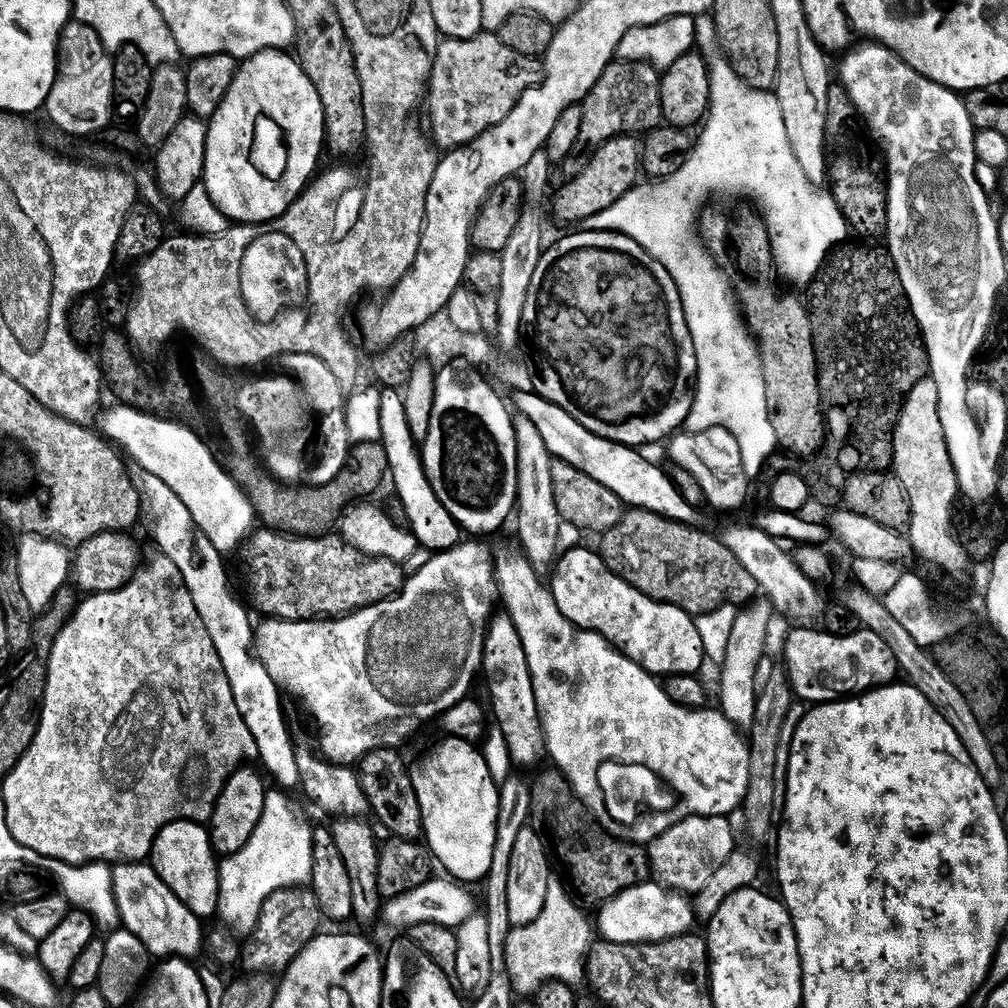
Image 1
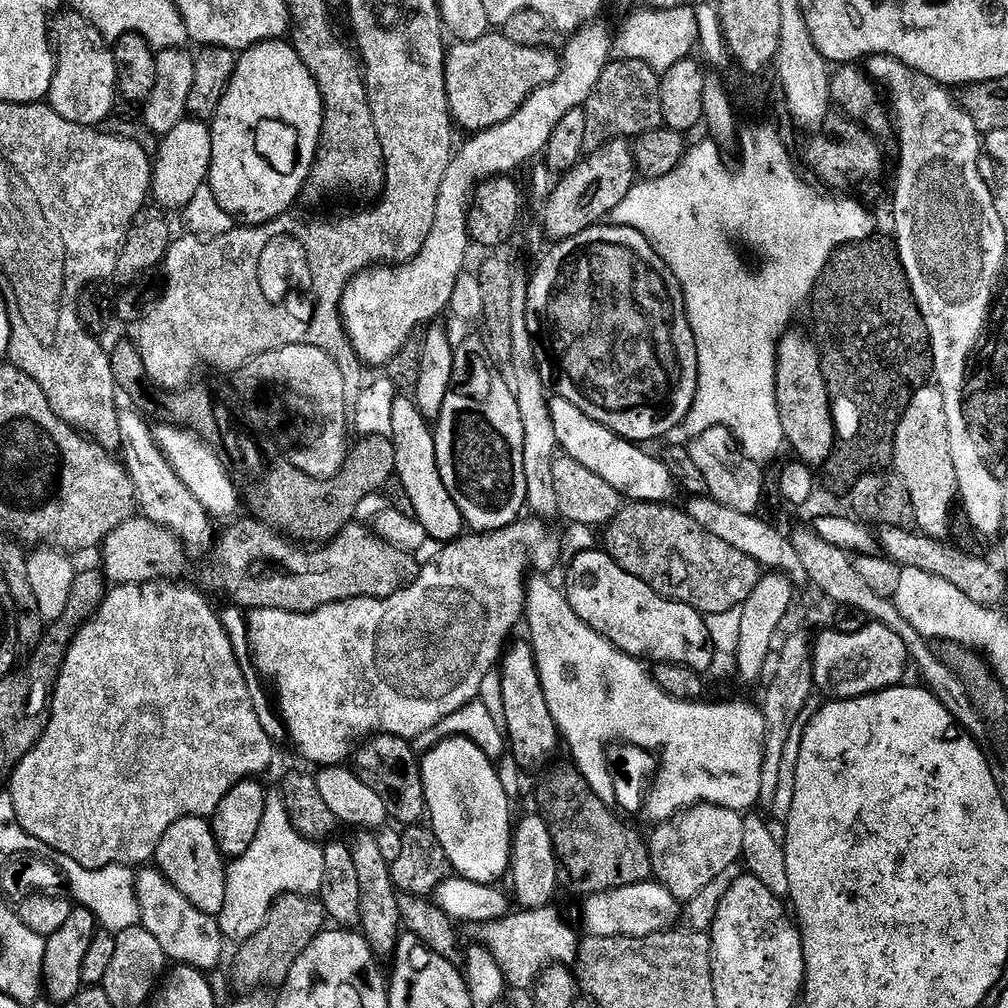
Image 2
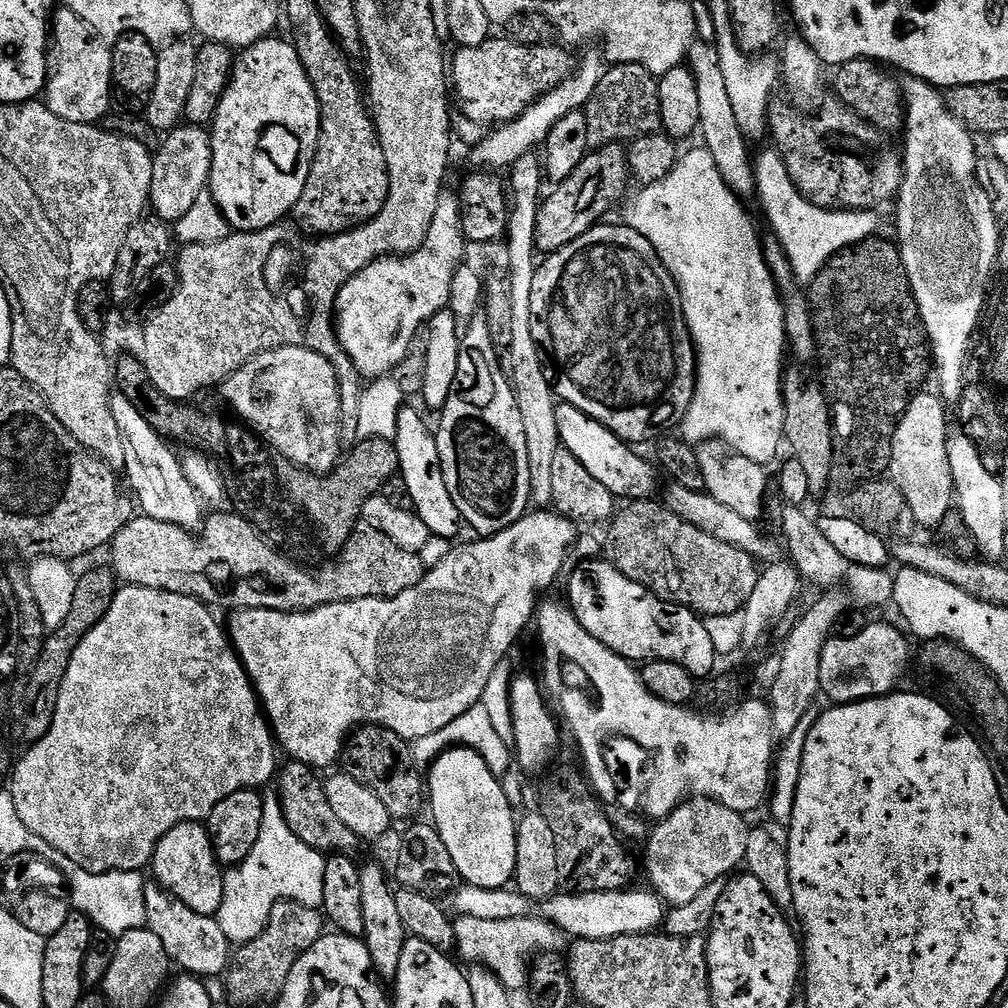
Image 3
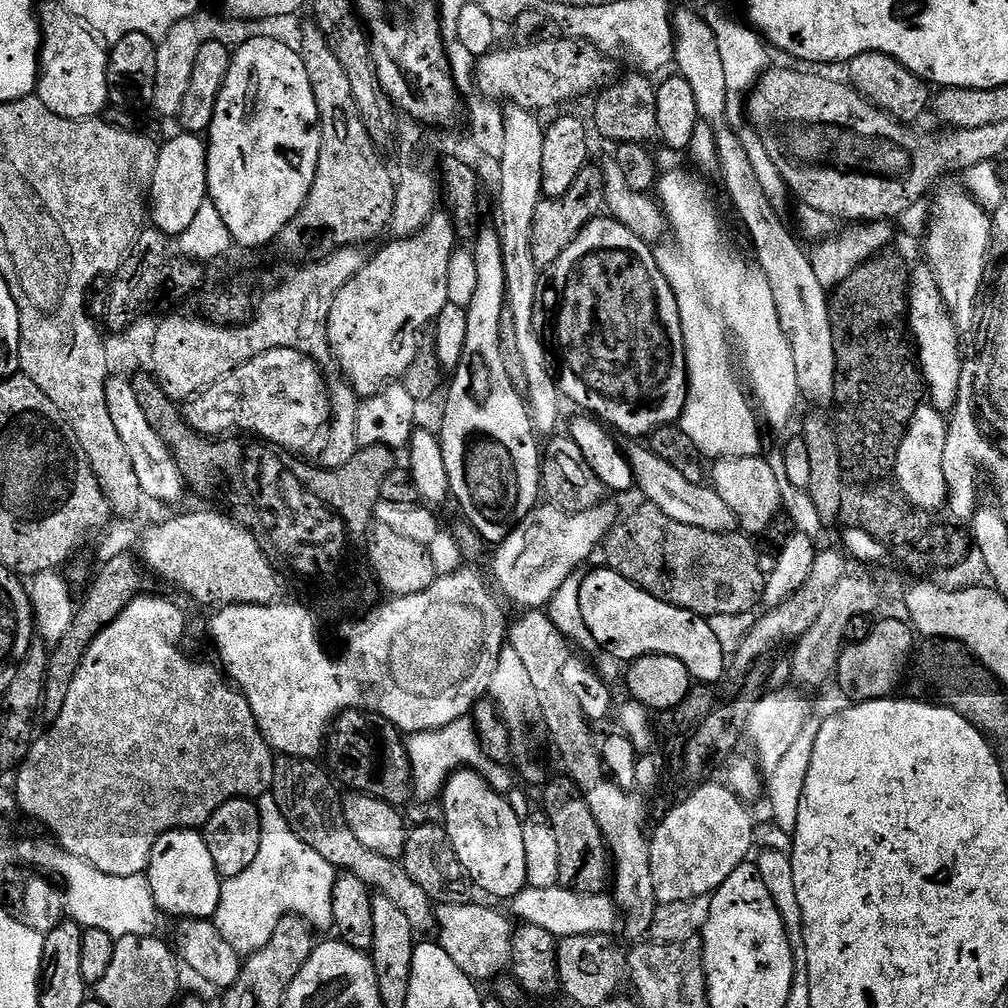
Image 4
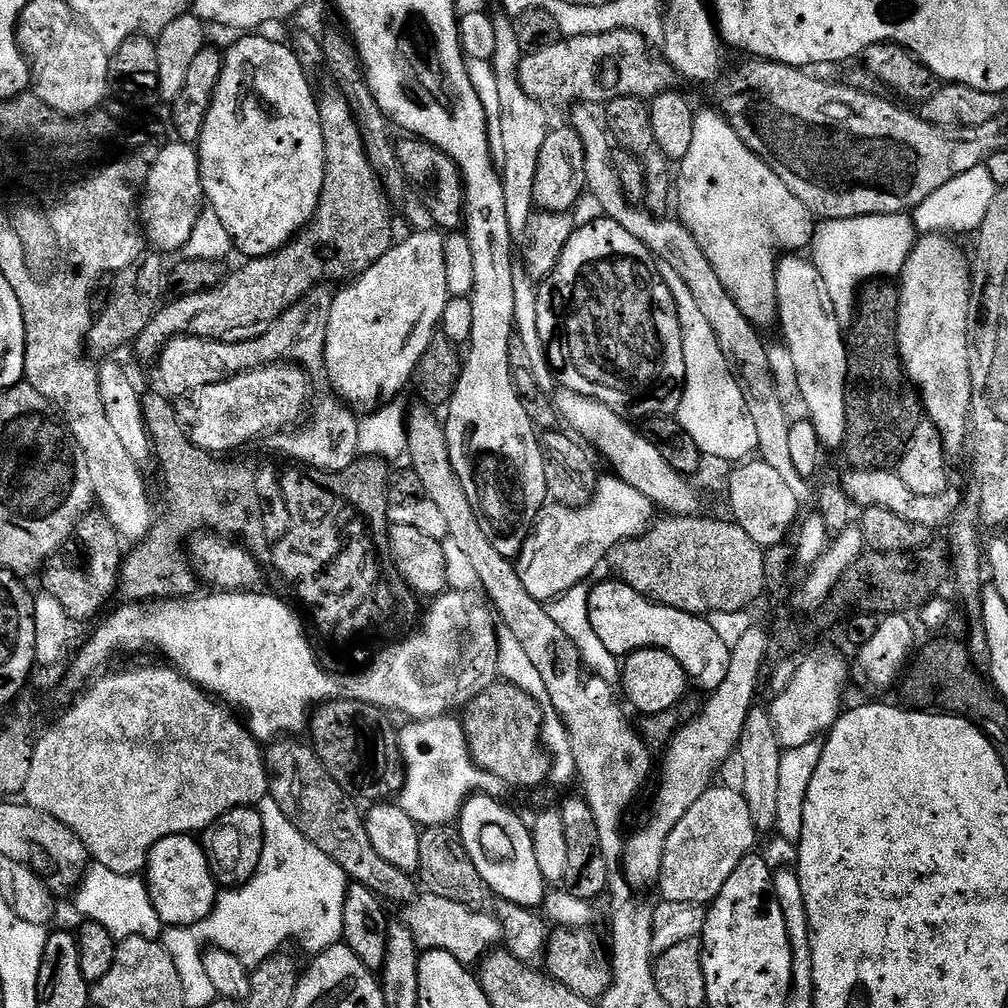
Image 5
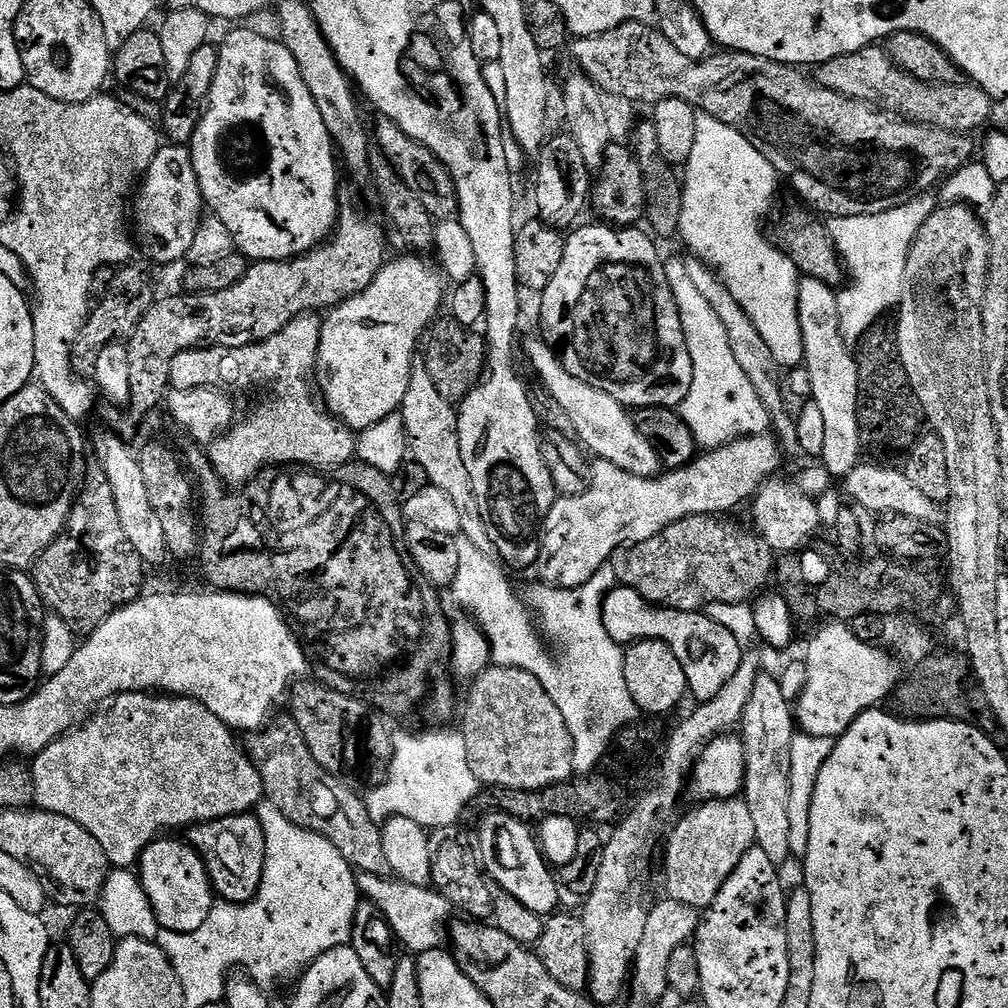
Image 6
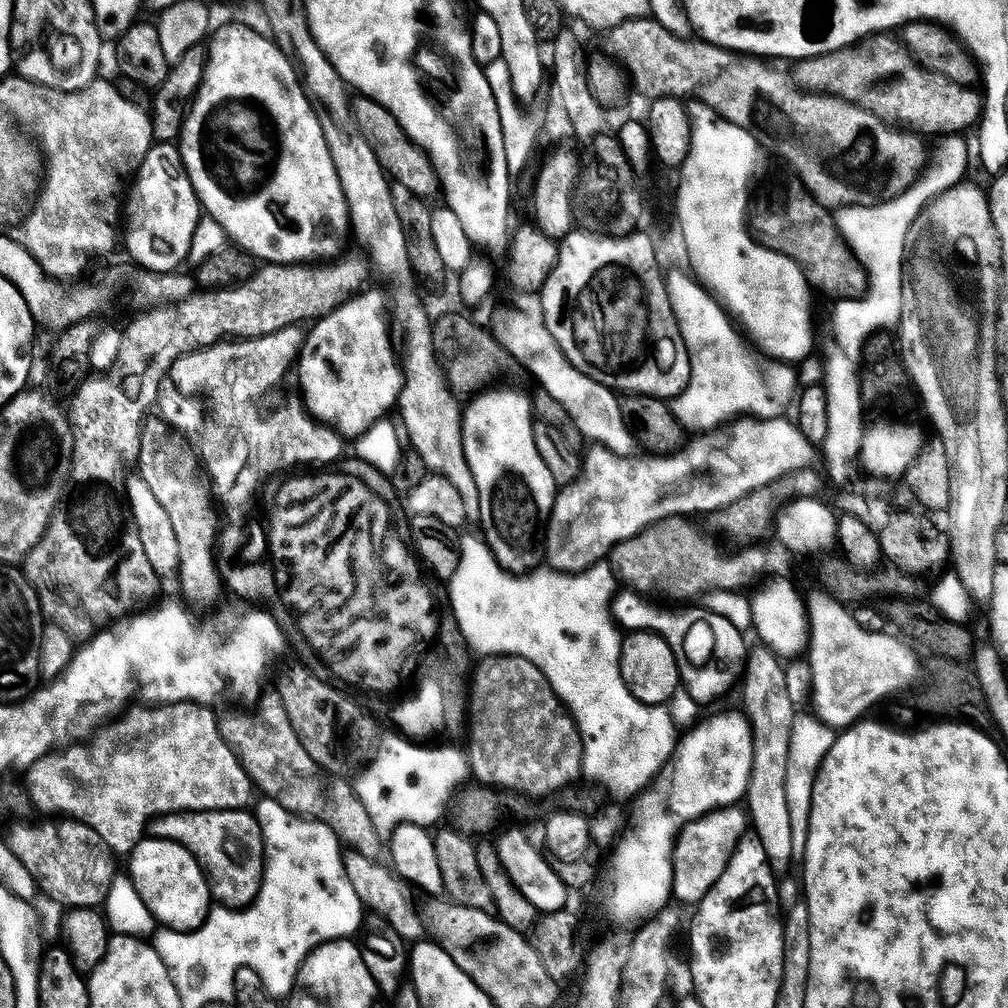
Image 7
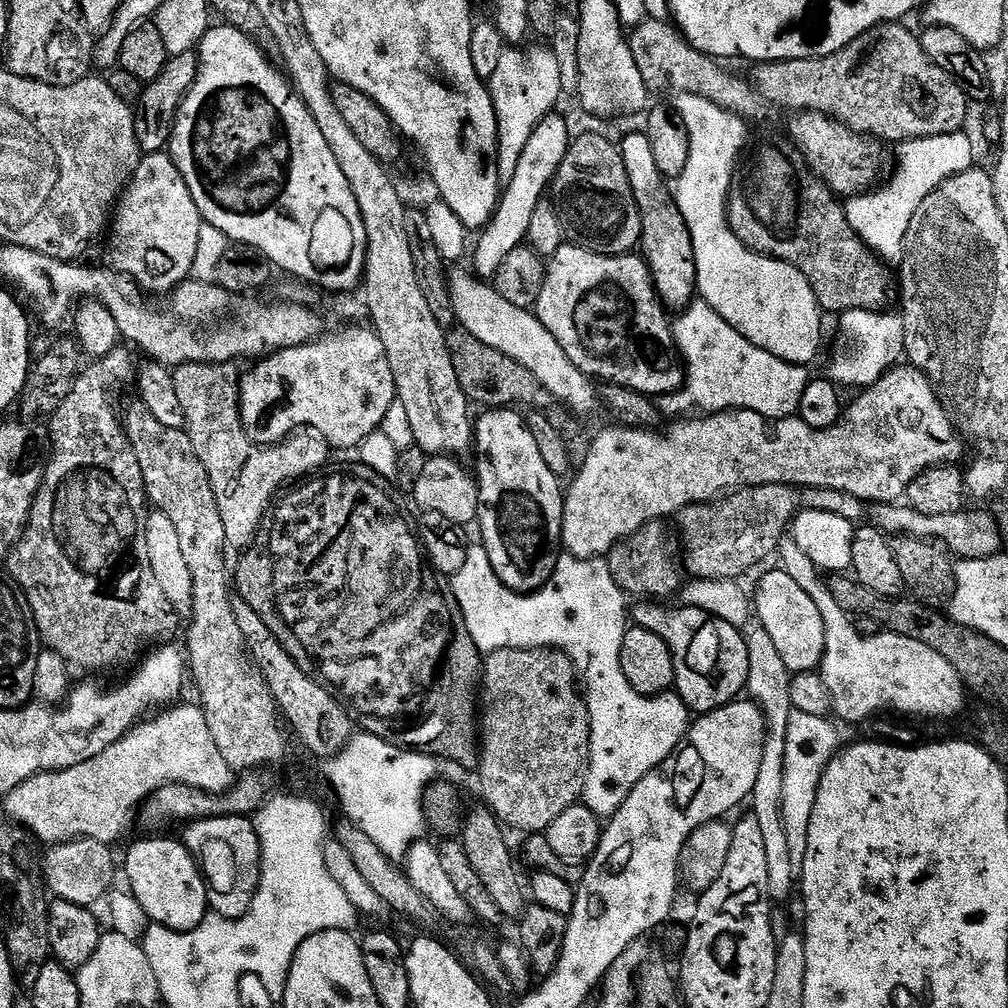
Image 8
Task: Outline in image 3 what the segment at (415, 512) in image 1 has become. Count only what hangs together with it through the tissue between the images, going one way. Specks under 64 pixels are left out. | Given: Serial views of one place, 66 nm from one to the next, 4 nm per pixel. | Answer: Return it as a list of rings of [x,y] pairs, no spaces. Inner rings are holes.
[[[404,406],[400,409],[397,434],[393,440],[400,462],[399,479],[404,479],[404,488],[408,491],[411,507],[422,518],[429,533],[451,541],[462,529],[460,511],[454,506],[454,498],[450,498],[450,490],[446,490],[446,478],[442,478],[442,462],[438,456],[438,446],[433,429],[429,428],[419,412]]]

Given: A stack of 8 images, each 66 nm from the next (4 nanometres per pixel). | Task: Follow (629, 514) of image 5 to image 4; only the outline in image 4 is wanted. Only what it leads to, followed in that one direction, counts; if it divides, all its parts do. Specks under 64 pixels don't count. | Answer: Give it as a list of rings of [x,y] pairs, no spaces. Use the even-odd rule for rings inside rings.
[[[549,502],[541,503],[495,549],[496,557],[492,560],[492,572],[496,575],[501,590],[520,607],[518,609],[543,609],[551,603],[562,584],[580,568],[579,564],[586,563],[591,558],[592,551],[603,545],[604,539],[617,523],[616,508],[609,502],[603,502],[584,513],[570,513]]]

